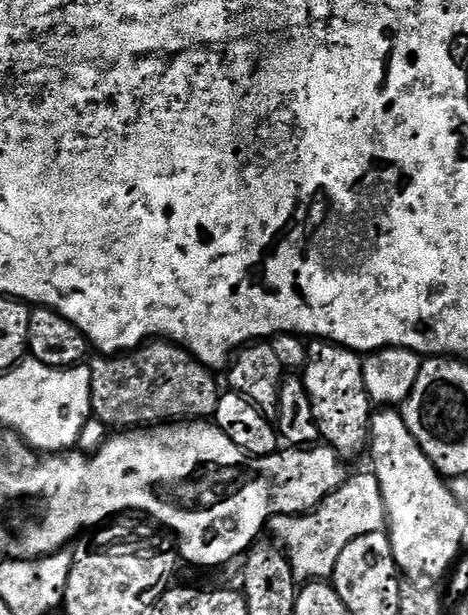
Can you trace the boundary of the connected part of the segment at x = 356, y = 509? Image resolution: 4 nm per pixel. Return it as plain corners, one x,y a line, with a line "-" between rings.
366,473
351,474
342,486
324,497
321,505
313,511
307,511
305,515
273,516
268,531
275,535
273,538
290,558
295,580
326,581
333,576
336,561
340,561
340,553
344,553
348,541
385,527
386,505
380,491
380,481
376,481
373,473

